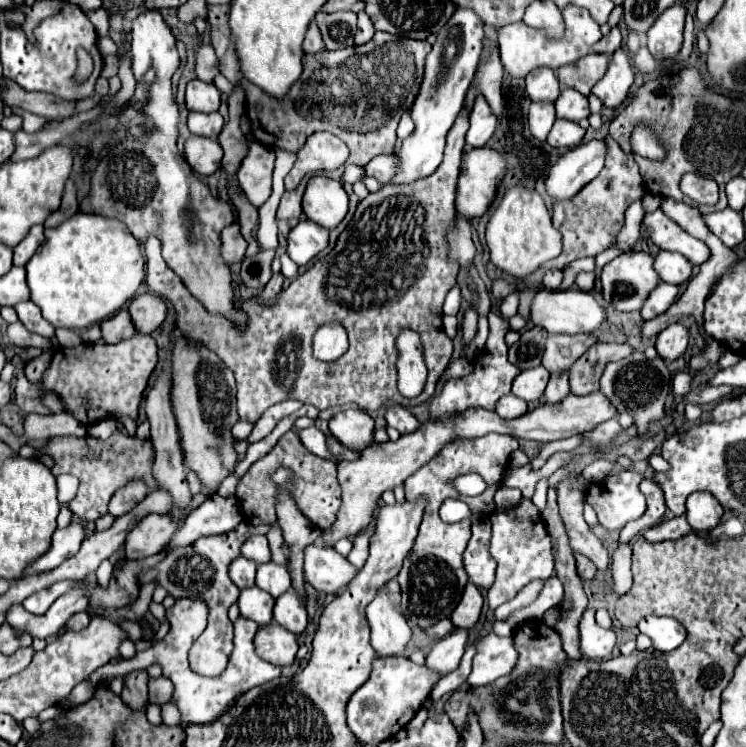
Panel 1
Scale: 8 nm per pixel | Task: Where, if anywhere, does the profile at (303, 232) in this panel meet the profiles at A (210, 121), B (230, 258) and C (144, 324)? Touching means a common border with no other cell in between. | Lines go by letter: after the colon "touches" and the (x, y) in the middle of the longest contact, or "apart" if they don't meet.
A: apart
B: apart
C: apart

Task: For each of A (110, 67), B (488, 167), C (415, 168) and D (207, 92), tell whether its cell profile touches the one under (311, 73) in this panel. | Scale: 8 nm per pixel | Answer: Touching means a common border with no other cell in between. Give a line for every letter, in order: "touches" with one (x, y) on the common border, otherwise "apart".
A: apart
B: apart
C: touches (423, 78)
D: apart

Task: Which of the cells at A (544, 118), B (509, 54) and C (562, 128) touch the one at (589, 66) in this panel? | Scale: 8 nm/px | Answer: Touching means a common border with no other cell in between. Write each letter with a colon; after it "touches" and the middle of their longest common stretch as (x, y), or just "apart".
A: apart
B: touches (574, 62)
C: apart

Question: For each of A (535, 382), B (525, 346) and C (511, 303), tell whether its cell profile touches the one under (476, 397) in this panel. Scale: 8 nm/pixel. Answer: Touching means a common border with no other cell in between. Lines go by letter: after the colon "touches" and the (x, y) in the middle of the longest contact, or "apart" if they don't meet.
A: touches (513, 381)
B: touches (511, 362)
C: touches (501, 315)

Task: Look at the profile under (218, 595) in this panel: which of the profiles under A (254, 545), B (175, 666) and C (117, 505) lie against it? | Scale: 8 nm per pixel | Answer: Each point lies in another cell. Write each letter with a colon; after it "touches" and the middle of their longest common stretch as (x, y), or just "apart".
A: touches (247, 538)
B: touches (199, 636)
C: apart

